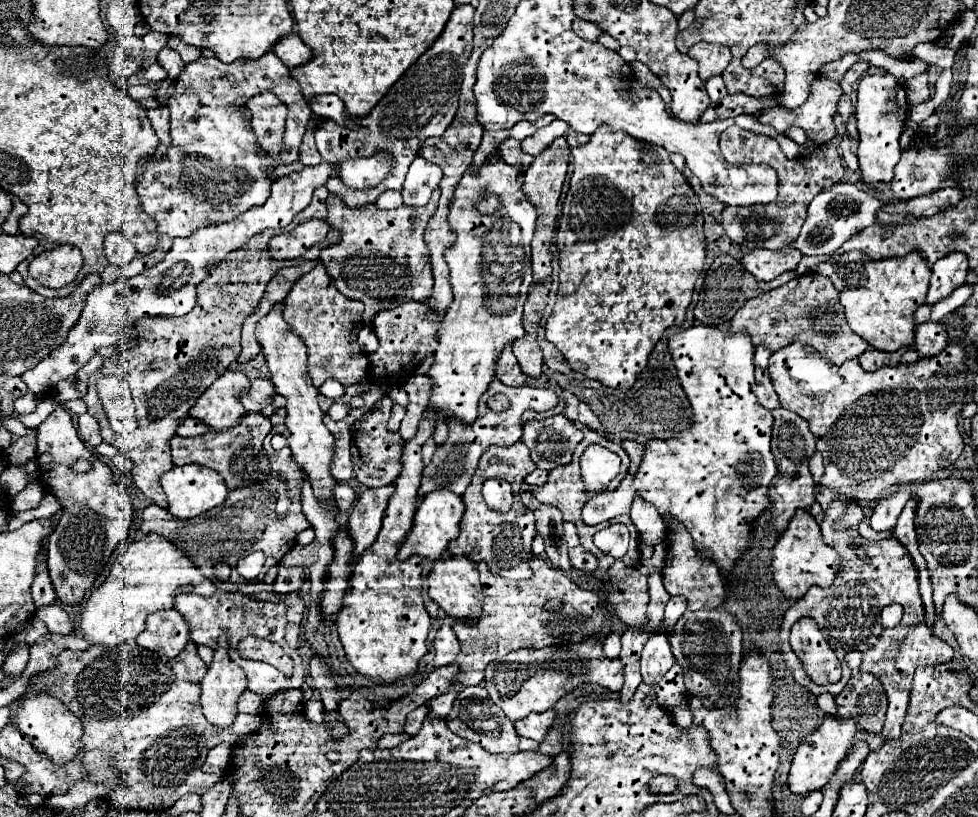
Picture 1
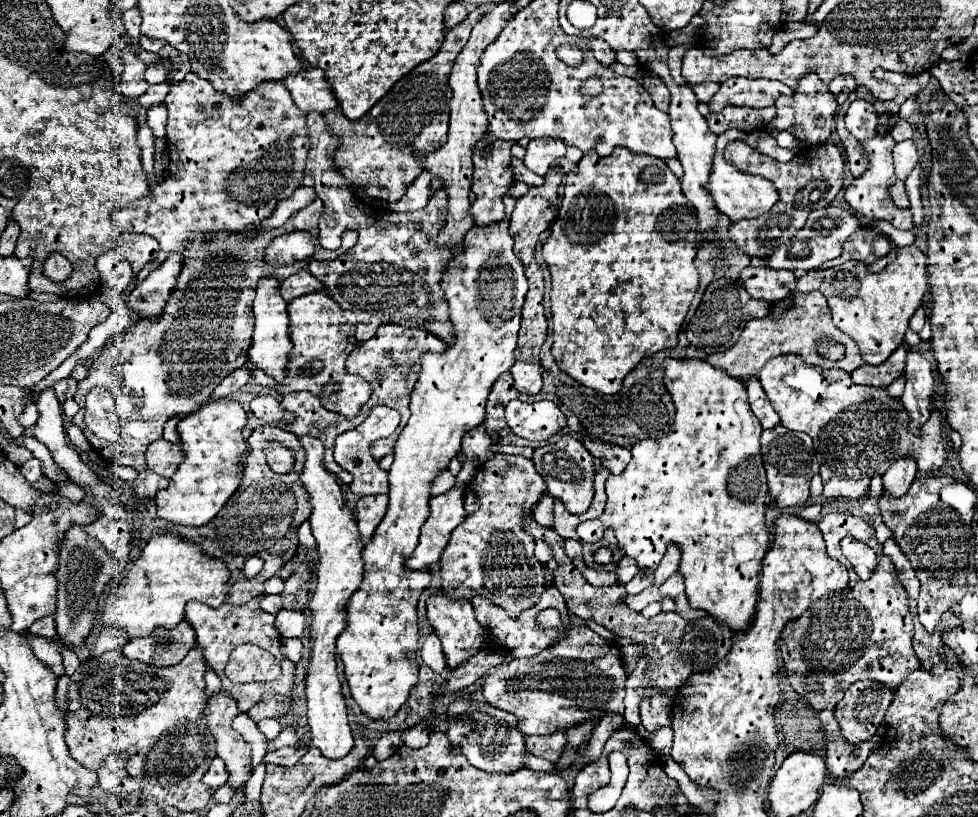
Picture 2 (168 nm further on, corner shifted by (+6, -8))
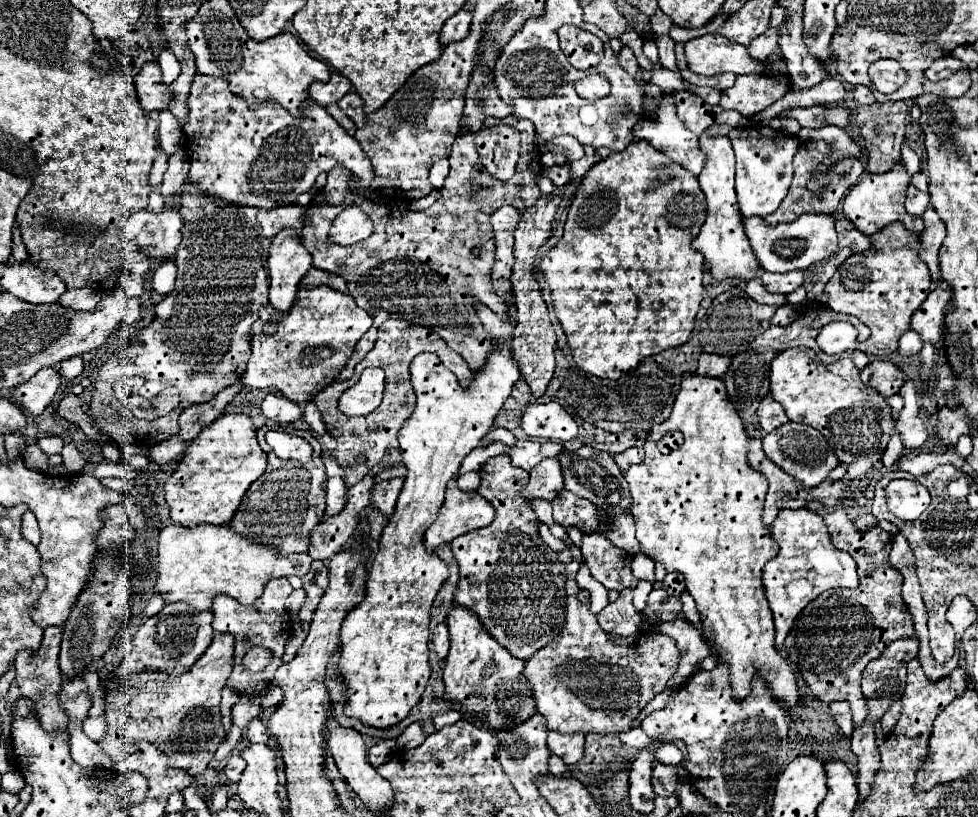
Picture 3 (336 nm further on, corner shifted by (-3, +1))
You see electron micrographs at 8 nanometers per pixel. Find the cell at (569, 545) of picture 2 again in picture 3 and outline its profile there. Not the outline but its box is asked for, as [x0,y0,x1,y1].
[580,534,638,590]

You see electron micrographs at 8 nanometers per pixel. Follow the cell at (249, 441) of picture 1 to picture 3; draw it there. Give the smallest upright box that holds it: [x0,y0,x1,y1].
[150,436,186,466]

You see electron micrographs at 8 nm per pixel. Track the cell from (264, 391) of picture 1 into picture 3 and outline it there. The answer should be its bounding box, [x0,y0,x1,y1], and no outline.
[262,394,302,426]

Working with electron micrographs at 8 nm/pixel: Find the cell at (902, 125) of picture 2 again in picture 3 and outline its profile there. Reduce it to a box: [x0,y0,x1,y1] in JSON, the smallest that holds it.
[902,140,920,178]

